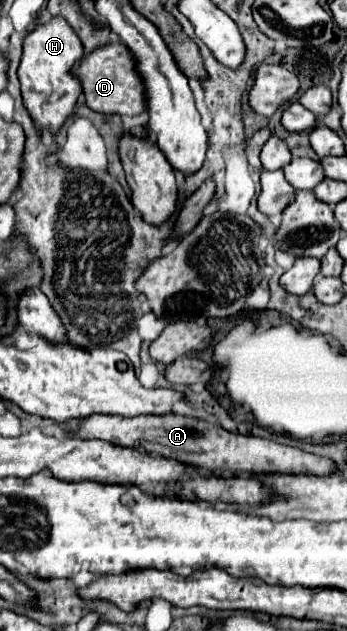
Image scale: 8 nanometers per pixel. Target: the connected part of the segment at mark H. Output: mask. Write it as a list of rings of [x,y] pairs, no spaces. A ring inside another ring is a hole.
[[[52,17],[48,23],[38,23],[26,35],[18,77],[22,83],[24,105],[38,129],[52,127],[54,131],[58,131],[62,123],[72,115],[80,97],[80,81],[70,73],[70,67],[74,67],[82,57],[82,41],[74,33],[74,29],[70,29],[64,17]]]

